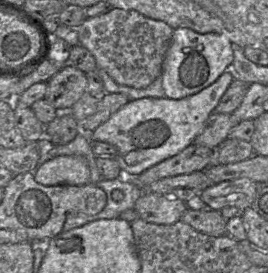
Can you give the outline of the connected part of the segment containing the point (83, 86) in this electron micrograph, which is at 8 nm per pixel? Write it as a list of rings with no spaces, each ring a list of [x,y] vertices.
[[[66,64],[48,82],[45,99],[58,112],[70,111],[72,106],[87,92],[87,75]]]

